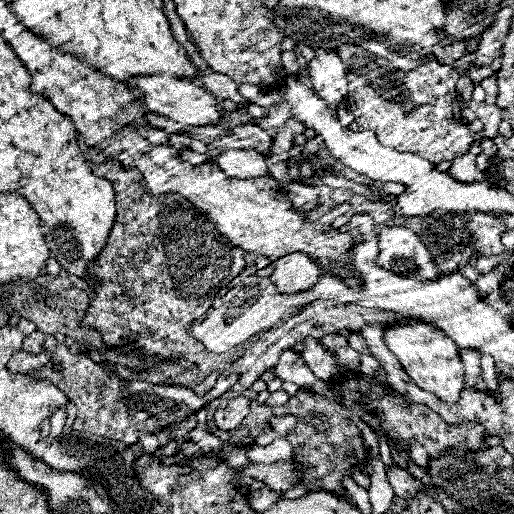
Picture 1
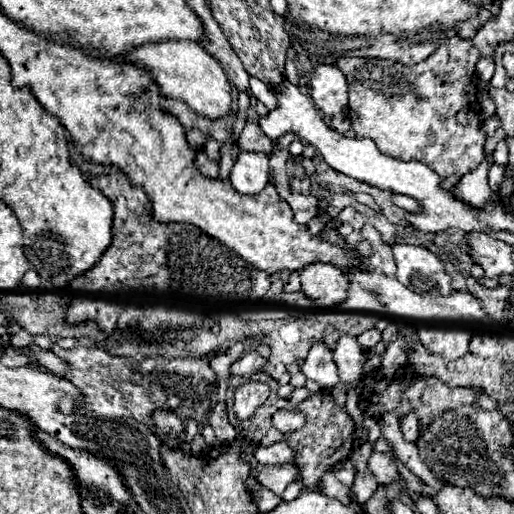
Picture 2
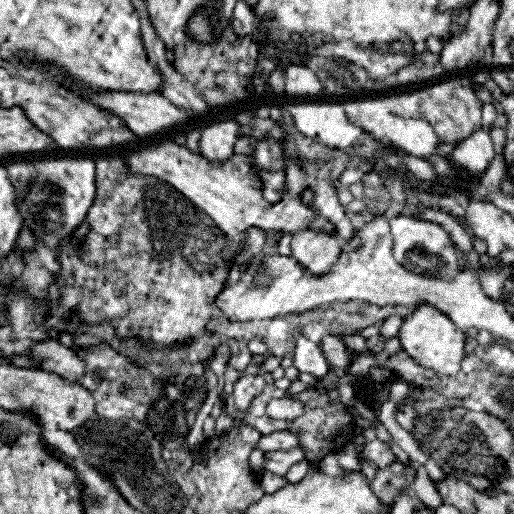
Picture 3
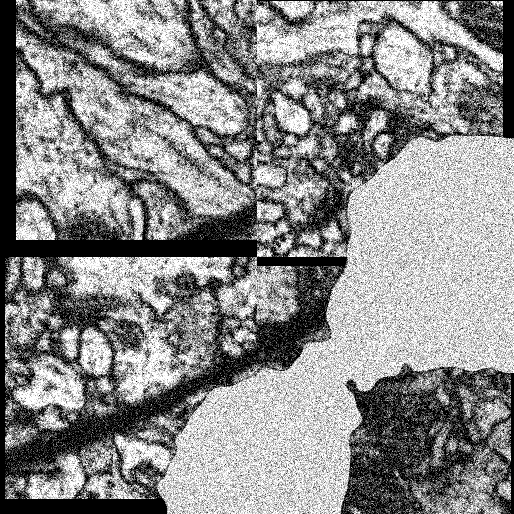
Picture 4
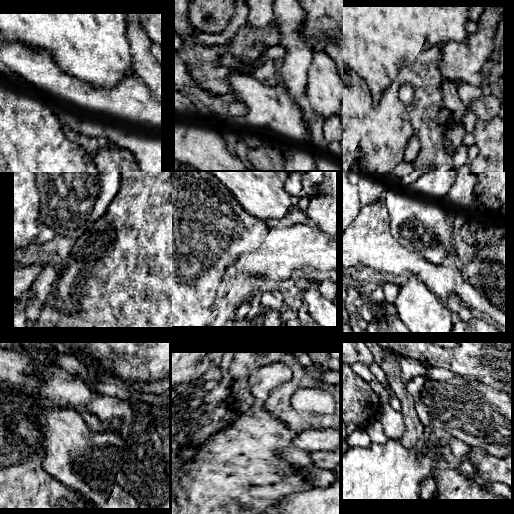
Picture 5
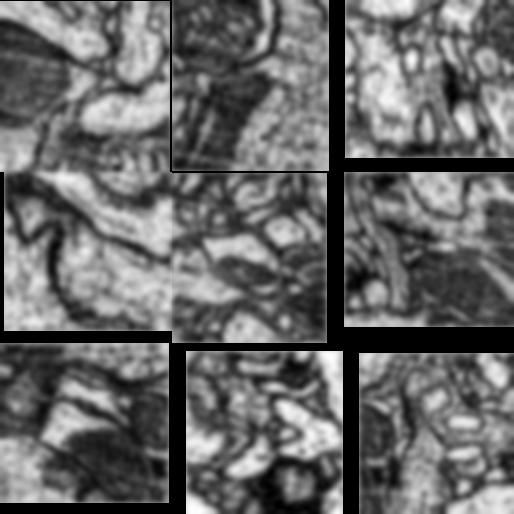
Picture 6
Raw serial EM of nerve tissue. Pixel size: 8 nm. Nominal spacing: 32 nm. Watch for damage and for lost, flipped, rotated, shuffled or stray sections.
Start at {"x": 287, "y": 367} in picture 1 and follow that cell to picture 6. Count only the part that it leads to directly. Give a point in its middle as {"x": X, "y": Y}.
{"x": 497, "y": 372}

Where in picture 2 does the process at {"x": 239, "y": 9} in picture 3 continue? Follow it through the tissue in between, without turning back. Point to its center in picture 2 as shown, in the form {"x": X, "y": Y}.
{"x": 278, "y": 4}

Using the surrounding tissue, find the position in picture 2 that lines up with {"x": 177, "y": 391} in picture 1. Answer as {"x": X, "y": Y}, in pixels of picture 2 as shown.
{"x": 196, "y": 362}

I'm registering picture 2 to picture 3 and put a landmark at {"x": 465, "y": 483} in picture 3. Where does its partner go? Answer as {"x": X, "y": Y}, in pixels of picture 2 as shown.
{"x": 467, "y": 495}

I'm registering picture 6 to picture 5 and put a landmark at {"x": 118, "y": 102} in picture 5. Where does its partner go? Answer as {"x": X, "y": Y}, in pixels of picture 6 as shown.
{"x": 160, "y": 225}

